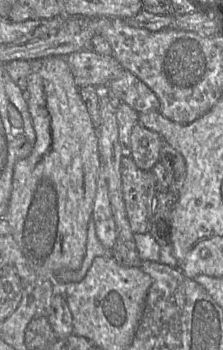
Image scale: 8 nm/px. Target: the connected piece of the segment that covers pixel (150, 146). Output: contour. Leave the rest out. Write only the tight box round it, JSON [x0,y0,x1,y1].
[129,121,165,170]

